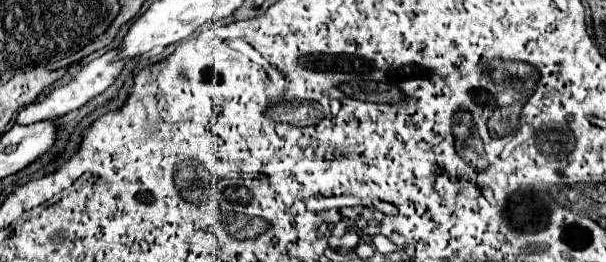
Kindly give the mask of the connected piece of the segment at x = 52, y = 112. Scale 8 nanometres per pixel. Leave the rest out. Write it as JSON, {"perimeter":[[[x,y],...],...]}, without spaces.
{"perimeter":[[[105,53],[103,57],[83,65],[83,69],[69,81],[65,83],[63,87],[55,87],[49,97],[45,97],[43,101],[35,101],[27,107],[23,107],[19,113],[17,113],[17,125],[31,125],[35,121],[47,121],[47,119],[57,119],[57,117],[63,117],[75,109],[79,109],[81,105],[85,105],[87,101],[91,101],[93,97],[101,95],[107,87],[113,85],[115,77],[129,65],[131,61],[119,61],[119,63],[111,63],[111,55]]]}

